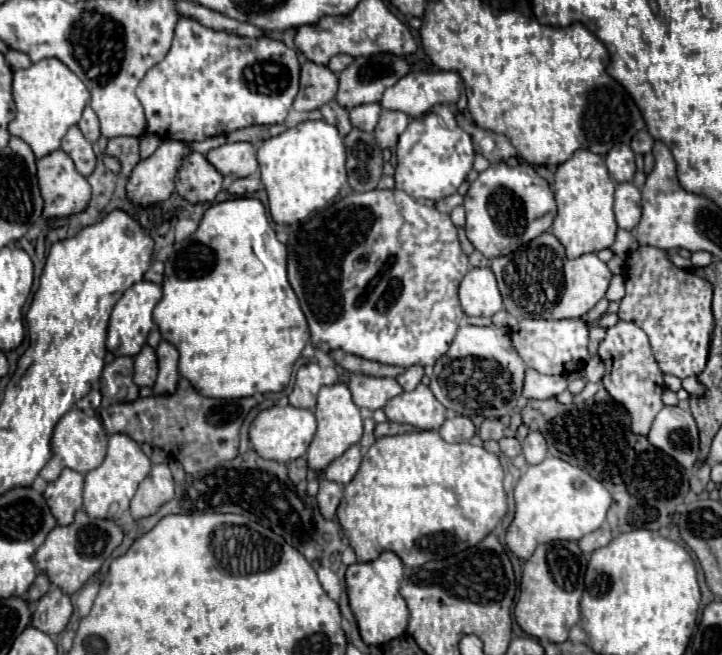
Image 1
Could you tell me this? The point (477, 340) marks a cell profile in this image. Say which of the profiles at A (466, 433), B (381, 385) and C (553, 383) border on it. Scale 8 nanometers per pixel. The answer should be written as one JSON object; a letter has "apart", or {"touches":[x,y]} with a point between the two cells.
{"A":{"touches":[464,415]},"B":"apart","C":{"touches":[523,383]}}

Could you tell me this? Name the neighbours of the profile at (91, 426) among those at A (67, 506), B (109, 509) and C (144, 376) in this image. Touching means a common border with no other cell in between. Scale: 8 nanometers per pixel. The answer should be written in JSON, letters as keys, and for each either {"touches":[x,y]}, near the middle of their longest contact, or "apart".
{"A":{"touches":[61,473]},"B":{"touches":[103,459]},"C":"apart"}

